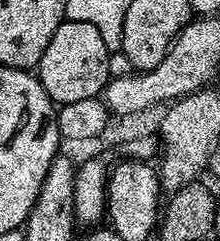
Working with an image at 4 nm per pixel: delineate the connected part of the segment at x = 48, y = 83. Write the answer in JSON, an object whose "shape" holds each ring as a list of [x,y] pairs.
{"shape":[[[66,19],[58,31],[54,31],[54,39],[50,39],[46,55],[42,55],[38,76],[42,87],[57,106],[78,103],[78,99],[90,99],[103,94],[110,80],[108,57],[110,51],[106,43],[102,43],[102,34],[98,27],[94,27],[94,23],[78,23]]]}

